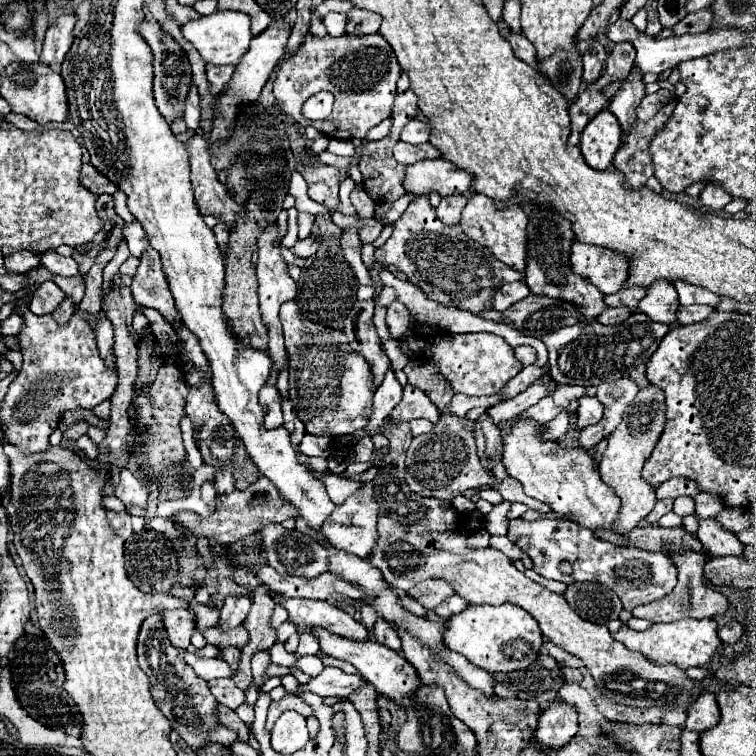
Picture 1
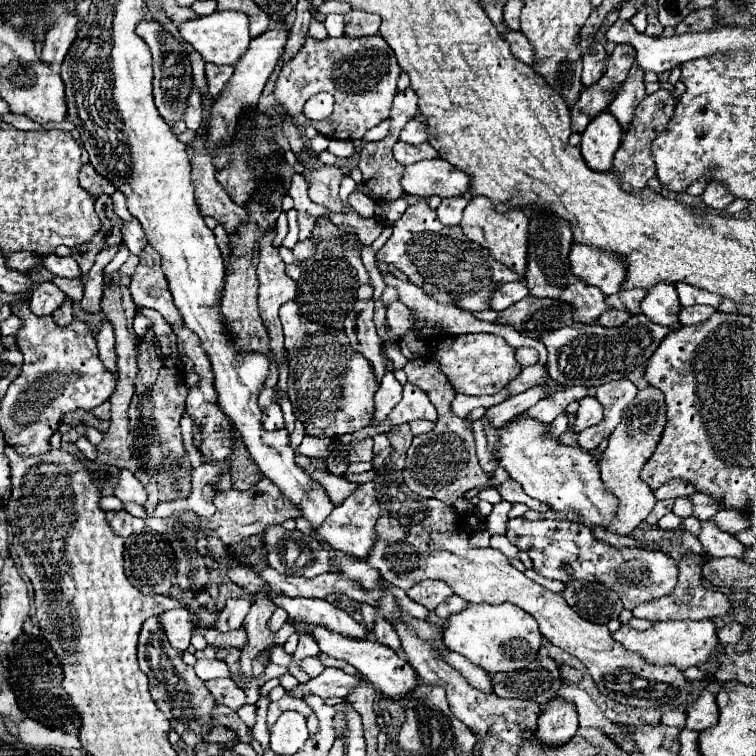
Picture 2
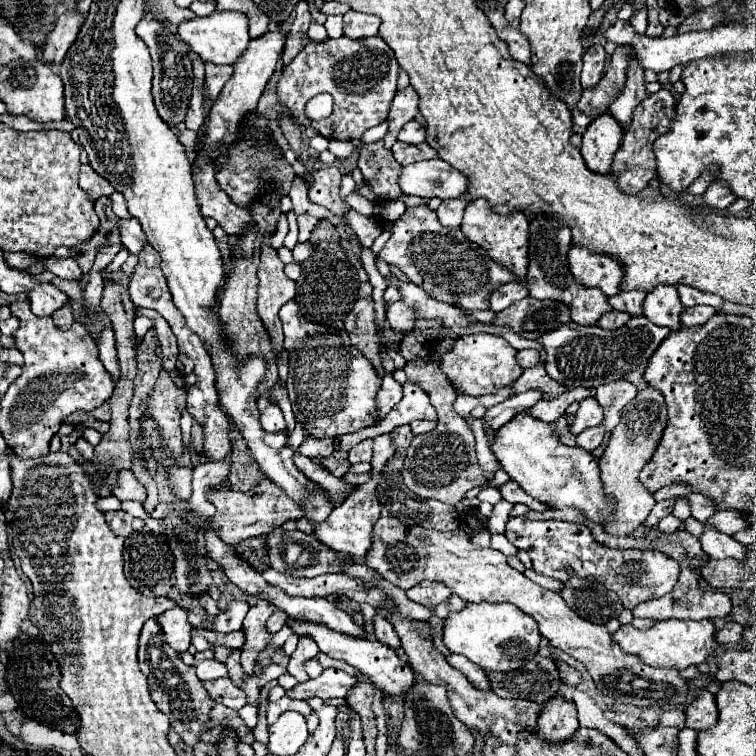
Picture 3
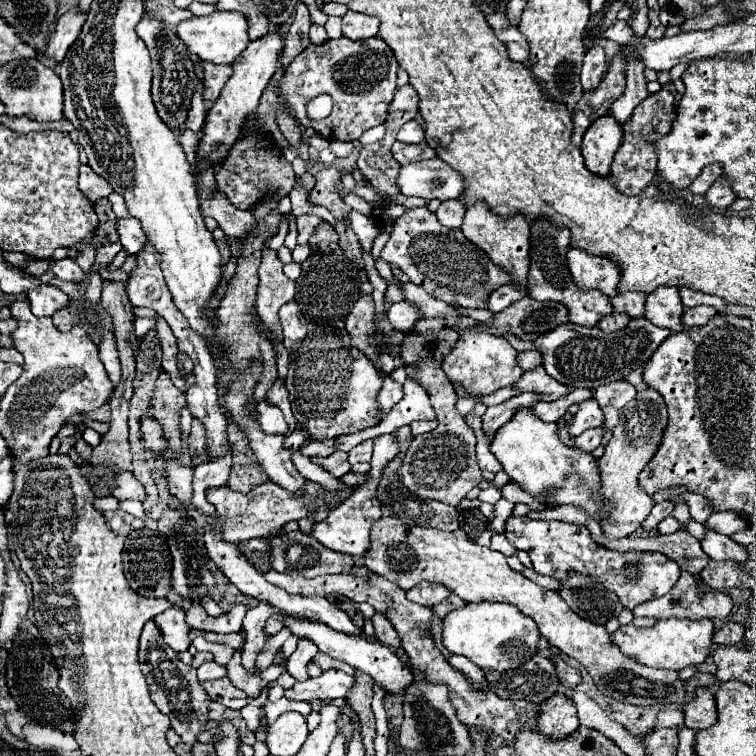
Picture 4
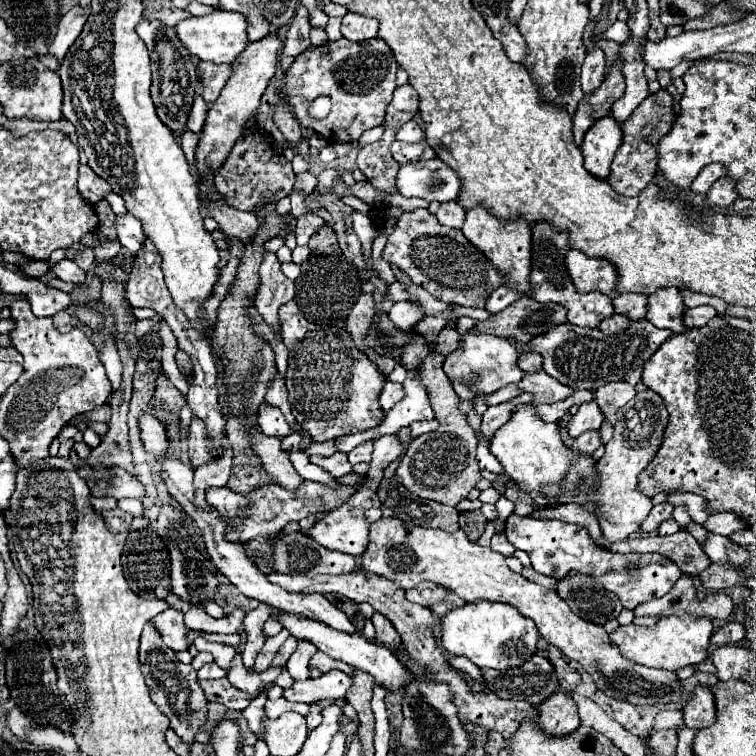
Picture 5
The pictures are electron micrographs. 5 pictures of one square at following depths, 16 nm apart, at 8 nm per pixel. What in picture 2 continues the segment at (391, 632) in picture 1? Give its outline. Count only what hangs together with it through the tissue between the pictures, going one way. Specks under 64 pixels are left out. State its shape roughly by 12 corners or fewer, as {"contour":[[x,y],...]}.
{"contour":[[382,616],[376,618],[374,638],[380,644],[400,650],[394,626]]}

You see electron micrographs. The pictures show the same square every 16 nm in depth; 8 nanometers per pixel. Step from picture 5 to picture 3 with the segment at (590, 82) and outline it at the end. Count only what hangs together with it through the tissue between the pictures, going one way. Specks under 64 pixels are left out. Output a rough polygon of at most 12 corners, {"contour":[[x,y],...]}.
{"contour":[[592,44],[584,58],[582,86],[598,84],[606,68],[606,52]]}

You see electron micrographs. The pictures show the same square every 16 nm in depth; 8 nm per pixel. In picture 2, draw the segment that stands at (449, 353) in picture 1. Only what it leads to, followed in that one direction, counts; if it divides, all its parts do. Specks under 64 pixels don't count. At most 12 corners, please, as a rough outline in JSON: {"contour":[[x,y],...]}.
{"contour":[[486,332],[434,338],[428,356],[452,388],[496,394],[522,370]]}

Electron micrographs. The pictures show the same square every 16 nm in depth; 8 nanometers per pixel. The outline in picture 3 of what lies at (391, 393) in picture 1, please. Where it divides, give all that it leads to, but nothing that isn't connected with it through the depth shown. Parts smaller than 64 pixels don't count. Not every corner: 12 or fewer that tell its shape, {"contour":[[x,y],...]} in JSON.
{"contour":[[384,374],[376,394],[376,424],[400,402],[402,384]]}

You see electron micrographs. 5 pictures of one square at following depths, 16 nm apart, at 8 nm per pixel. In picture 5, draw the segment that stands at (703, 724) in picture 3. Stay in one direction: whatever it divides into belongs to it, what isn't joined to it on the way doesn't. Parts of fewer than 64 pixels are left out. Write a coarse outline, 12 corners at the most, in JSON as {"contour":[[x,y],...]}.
{"contour":[[706,686],[694,688],[684,706],[684,722],[692,730],[716,720],[714,694]]}

